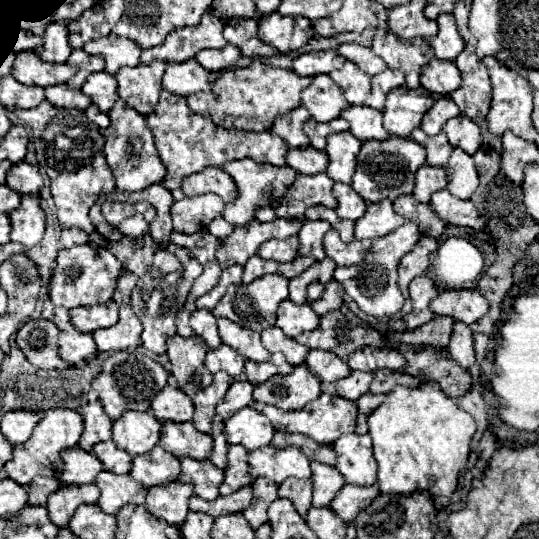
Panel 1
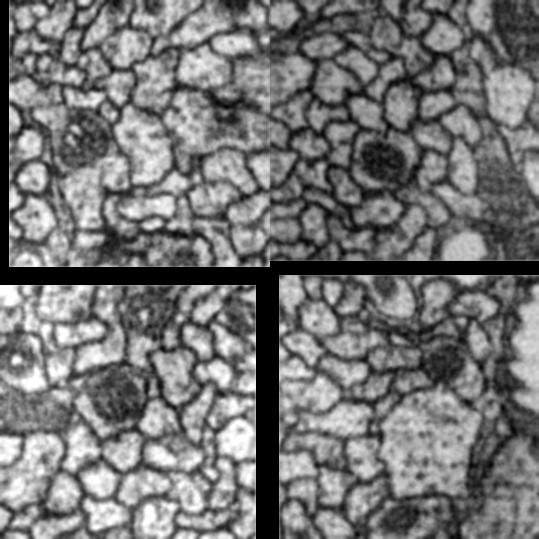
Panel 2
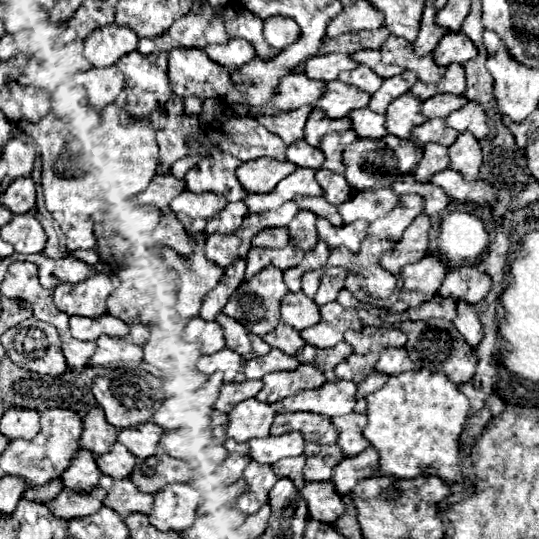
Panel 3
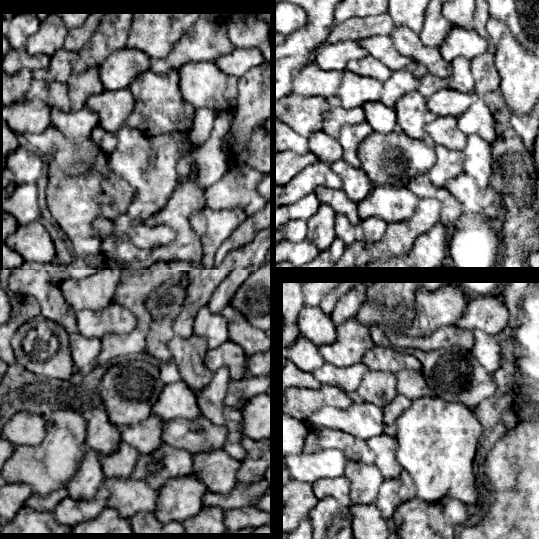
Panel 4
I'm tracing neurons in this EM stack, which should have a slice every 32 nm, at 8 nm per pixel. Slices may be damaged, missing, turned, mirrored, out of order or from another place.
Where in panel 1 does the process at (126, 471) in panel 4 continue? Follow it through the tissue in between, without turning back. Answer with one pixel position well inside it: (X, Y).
(119, 462)

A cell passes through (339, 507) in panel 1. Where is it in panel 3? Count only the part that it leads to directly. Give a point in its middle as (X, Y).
(354, 468)

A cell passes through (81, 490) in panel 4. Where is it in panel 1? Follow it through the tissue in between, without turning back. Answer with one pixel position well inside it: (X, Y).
(81, 468)

